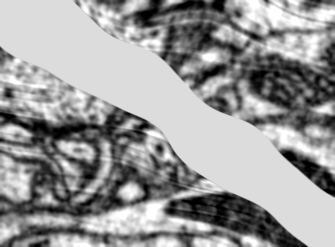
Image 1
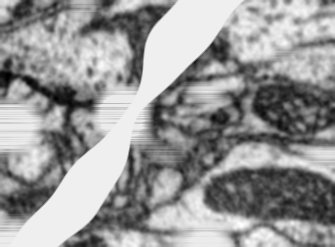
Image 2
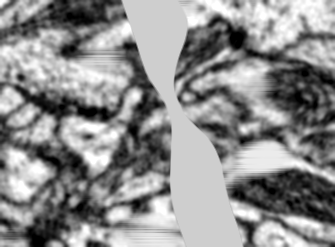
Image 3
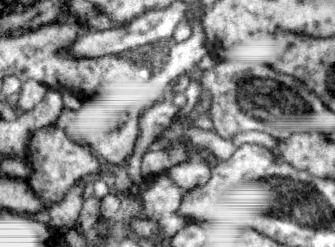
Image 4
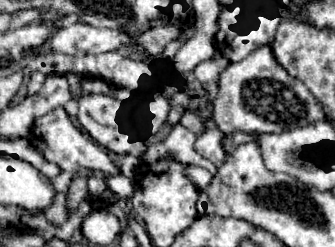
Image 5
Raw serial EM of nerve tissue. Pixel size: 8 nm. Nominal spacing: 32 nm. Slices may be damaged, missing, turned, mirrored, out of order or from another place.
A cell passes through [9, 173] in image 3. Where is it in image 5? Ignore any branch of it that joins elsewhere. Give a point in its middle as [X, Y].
[55, 135]

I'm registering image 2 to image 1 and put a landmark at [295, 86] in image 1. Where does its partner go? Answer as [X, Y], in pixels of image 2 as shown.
[297, 114]

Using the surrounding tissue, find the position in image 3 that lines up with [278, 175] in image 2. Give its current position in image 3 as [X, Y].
[283, 175]

